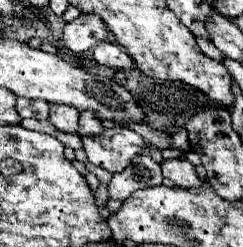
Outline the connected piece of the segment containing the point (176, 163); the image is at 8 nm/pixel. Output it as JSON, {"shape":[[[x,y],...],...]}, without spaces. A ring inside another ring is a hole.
{"shape":[[[185,157],[165,159],[161,163],[161,169],[163,169],[163,177],[171,179],[179,187],[199,187],[203,183],[203,179],[195,175],[195,167]]]}

